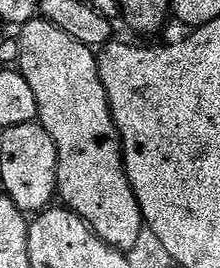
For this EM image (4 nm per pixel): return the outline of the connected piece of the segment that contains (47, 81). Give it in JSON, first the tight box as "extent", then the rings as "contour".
{"extent":[18,16,146,252],"contour":[[[42,16],[19,27],[18,39],[21,48],[18,71],[34,92],[37,119],[50,140],[54,140],[58,152],[56,193],[59,201],[64,201],[61,203],[73,210],[107,246],[121,252],[130,251],[138,242],[139,234],[146,230],[146,223],[124,171],[124,145],[120,143],[120,133],[112,119],[112,109],[100,79],[100,64],[93,47],[74,40],[74,36],[70,36],[70,32],[62,32],[62,28],[54,28],[54,24]]]}

